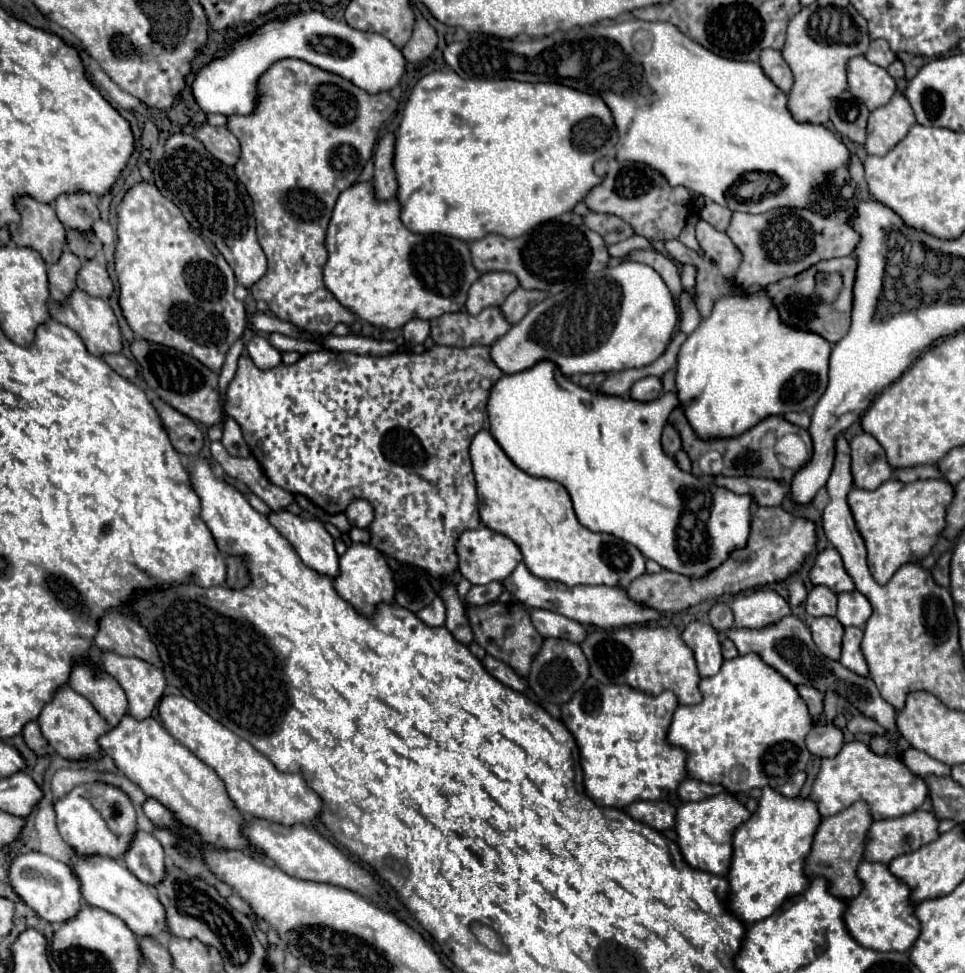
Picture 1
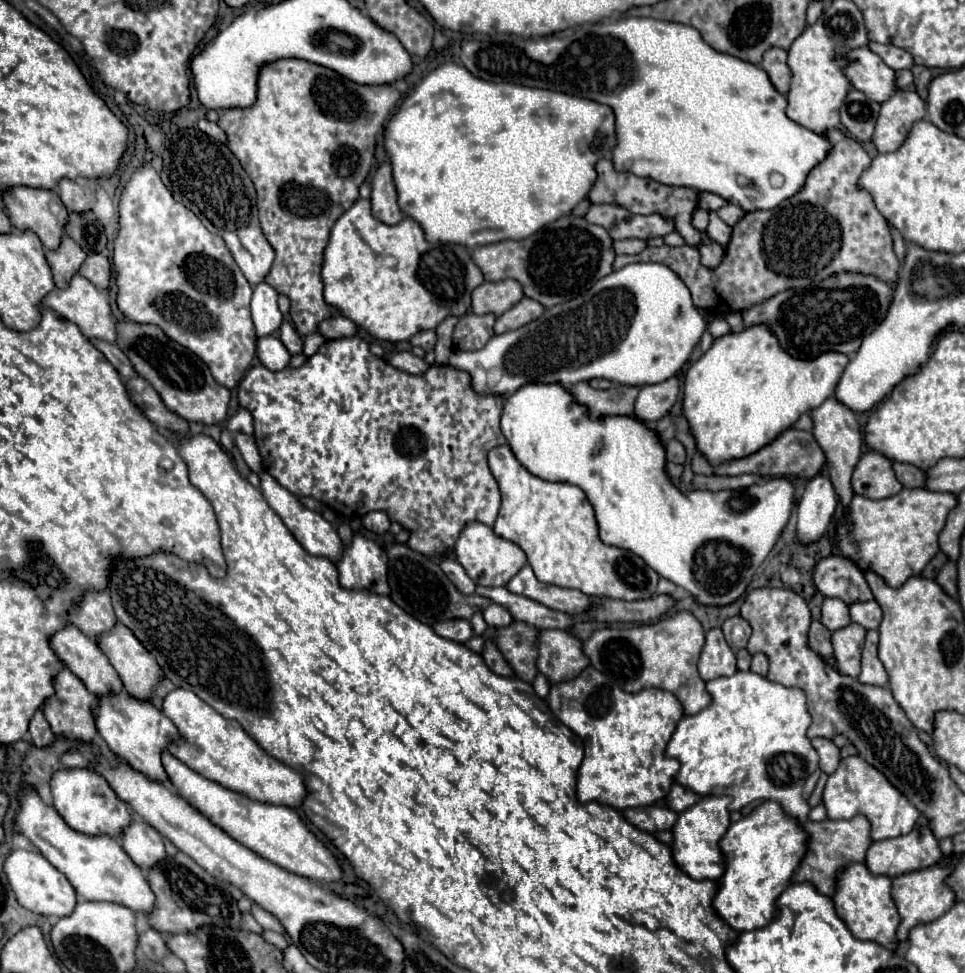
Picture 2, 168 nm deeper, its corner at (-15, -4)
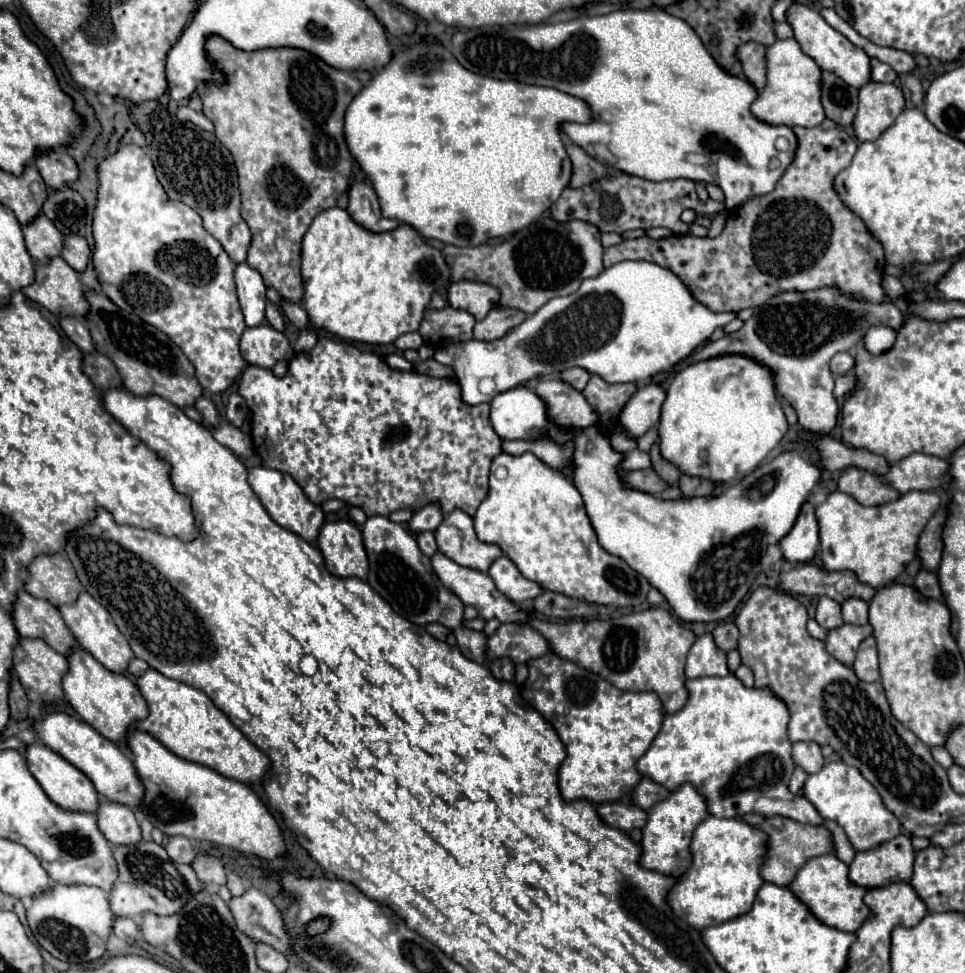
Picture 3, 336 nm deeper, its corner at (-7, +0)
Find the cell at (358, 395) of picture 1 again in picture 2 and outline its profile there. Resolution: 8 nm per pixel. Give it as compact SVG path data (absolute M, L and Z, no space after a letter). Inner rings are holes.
M337 338L337 340L327 340L313 356L307 358L307 362L301 368L283 368L279 372L271 372L265 366L253 366L247 376L239 384L239 404L247 408L253 414L253 424L255 424L255 442L259 448L259 454L263 458L263 468L281 484L285 486L291 494L295 496L311 496L329 508L333 508L337 514L353 520L359 516L365 516L367 512L373 510L383 510L391 518L391 522L399 522L403 528L411 530L411 538L407 542L409 548L425 554L425 556L443 556L443 552L451 552L455 546L455 540L467 522L483 522L487 526L493 526L501 496L499 496L499 486L487 466L487 454L489 448L507 444L501 428L499 428L499 418L503 410L503 398L501 396L479 396L471 388L471 378L467 372L461 372L453 366L431 366L427 374L413 376L403 370L397 370L383 358L377 358L369 352L369 344L359 338Z

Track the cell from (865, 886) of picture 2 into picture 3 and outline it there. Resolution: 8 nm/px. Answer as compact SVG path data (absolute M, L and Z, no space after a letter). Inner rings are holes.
M825 854L811 858L795 876L795 880L789 884L789 888L795 892L799 900L803 900L809 910L827 926L833 926L843 932L857 932L871 916L871 908L863 902L863 896L867 888L857 886L849 880L849 866L841 862L835 854Z

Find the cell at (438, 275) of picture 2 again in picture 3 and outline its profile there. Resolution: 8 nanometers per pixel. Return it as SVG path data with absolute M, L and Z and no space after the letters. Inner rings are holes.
M329 208L321 212L303 238L301 276L305 282L303 308L315 328L325 328L343 340L391 344L405 332L419 330L423 314L431 296L437 292L443 298L451 286L451 268L441 250L429 246L409 224L399 224L391 232L371 232L357 222L343 208Z

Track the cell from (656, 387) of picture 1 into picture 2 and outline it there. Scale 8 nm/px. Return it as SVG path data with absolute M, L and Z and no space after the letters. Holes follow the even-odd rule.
M669 378L661 384L653 384L653 386L641 386L633 416L645 424L657 422L665 414L669 414L669 410L677 402L677 394L679 394L677 378Z

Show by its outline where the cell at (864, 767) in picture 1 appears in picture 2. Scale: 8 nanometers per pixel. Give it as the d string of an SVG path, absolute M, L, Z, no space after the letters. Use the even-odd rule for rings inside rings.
M849 756L839 762L839 768L827 778L825 790L823 790L823 806L827 810L827 818L831 820L847 820L857 814L863 814L871 824L871 840L885 840L885 838L897 838L913 830L919 810L907 802L907 798L887 784L887 778L871 768L865 760L859 760L859 756Z

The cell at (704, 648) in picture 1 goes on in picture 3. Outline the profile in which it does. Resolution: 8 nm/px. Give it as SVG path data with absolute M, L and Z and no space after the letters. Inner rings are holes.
M703 634L695 640L687 654L685 666L687 678L701 678L701 676L727 676L727 656L723 650L717 648L711 634Z

